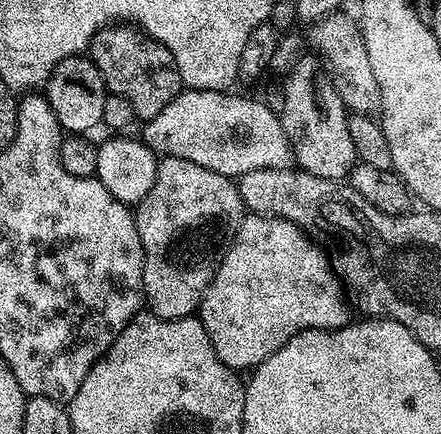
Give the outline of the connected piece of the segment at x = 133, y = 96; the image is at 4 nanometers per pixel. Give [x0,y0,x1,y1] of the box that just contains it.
[90,22,182,122]

